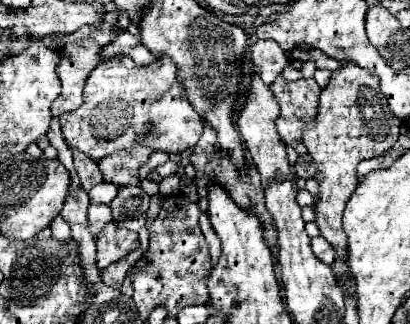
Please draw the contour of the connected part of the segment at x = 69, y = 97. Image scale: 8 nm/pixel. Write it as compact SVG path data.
M81 39L75 47L65 45L59 51L57 75L61 79L61 95L51 105L51 115L59 117L67 111L81 107L83 103L83 85L89 77L89 71L101 61L101 49L93 39Z

